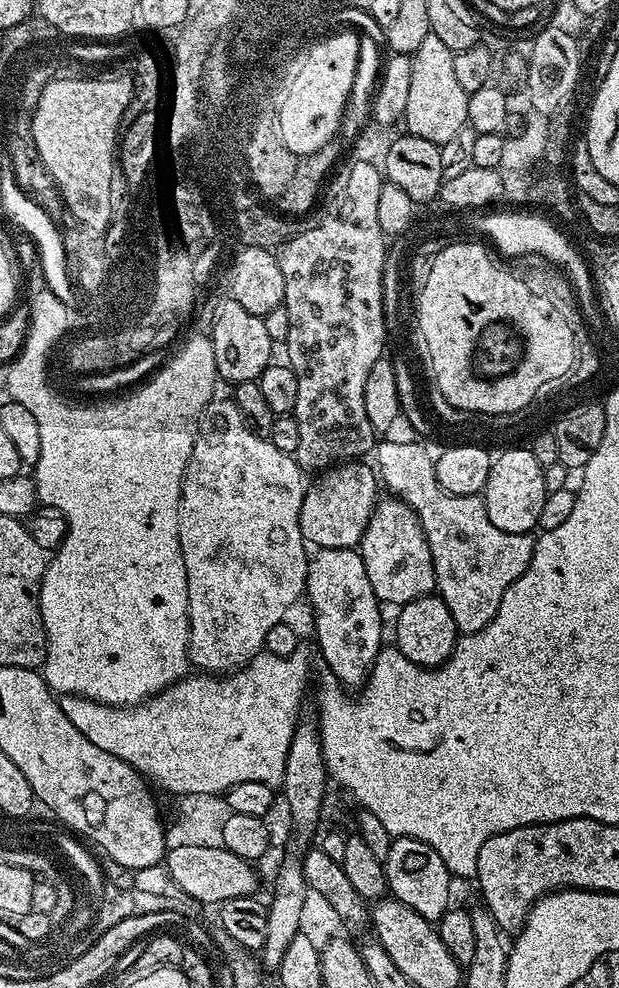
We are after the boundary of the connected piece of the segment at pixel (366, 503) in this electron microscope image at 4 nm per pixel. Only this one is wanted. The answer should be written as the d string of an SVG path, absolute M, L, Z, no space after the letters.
M359 460L336 465L321 473L315 479L317 481L307 487L304 493L302 510L299 512L299 528L305 543L309 545L314 544L312 546L317 549L346 549L359 545L360 540L368 529L369 520L372 517L379 495L377 492L378 490L380 491L380 484L375 469L373 467L371 469L364 463L366 462Z

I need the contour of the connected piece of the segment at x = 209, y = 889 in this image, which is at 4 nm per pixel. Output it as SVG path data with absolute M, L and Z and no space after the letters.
M174 846L166 852L166 867L177 889L200 904L219 906L230 898L251 896L257 890L253 861L238 858L230 850L214 846Z

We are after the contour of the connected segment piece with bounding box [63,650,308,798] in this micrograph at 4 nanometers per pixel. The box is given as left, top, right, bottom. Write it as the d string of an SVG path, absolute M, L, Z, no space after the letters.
M297 650L291 652L287 658L281 658L265 651L262 658L251 660L247 666L239 669L238 674L193 674L185 675L182 682L172 685L166 692L159 692L157 696L153 696L143 706L135 708L109 708L93 700L82 700L79 698L68 698L63 701L64 713L66 718L70 718L70 722L74 722L74 726L78 726L78 730L82 730L82 734L86 734L86 738L90 738L90 742L94 742L94 746L102 746L106 750L106 754L114 754L121 756L125 762L135 765L137 769L143 770L145 773L152 772L151 779L153 781L160 780L161 784L166 788L176 788L176 796L184 797L188 794L210 794L221 795L225 790L238 786L240 780L266 780L276 782L281 779L284 763L288 757L288 741L296 730L298 723L298 715L296 716L296 692L300 692L304 688L304 675L308 672L308 664L304 661L303 651Z

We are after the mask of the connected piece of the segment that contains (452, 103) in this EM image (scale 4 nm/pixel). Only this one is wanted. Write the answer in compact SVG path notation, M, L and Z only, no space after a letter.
M431 35L425 38L418 46L418 50L411 53L412 65L410 66L410 95L406 97L406 108L402 119L407 135L426 138L426 142L434 142L441 146L451 145L454 134L468 124L467 104L469 92L462 90L458 77L454 75L454 58L452 51L445 46L442 38Z

